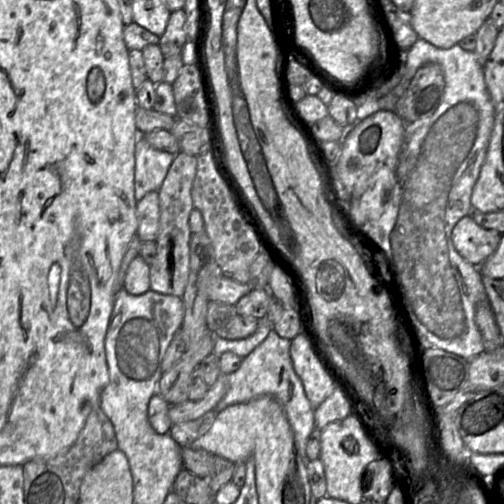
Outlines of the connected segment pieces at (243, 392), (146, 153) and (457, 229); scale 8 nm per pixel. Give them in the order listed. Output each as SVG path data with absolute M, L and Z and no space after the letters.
M271 329L265 340L242 359L240 367L228 375L229 389L213 411L219 413L226 407L248 402L261 396L271 396L277 400L294 433L295 446L299 455L307 460L307 442L315 429L314 410L306 397L303 384L294 371L290 356L291 340L281 338Z
M139 135L134 156L134 195L138 202L149 191L159 191L176 154L153 148Z
M467 215L455 224L452 241L465 260L480 266L495 252L501 235L497 230L483 228L470 215Z

